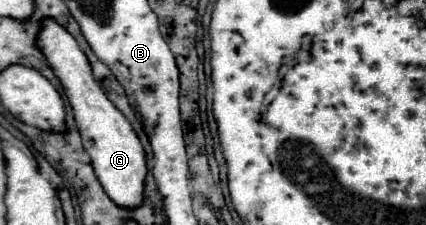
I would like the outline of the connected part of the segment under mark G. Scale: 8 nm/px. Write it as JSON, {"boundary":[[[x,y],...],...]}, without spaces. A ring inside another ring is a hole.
{"boundary":[[[44,17],[44,33],[40,33],[40,49],[44,49],[48,65],[52,65],[52,71],[56,73],[68,95],[84,149],[104,191],[120,207],[138,207],[142,203],[144,191],[146,157],[132,125],[122,115],[122,111],[112,105],[112,101],[106,97],[98,81],[94,79],[90,61],[76,43],[76,39],[52,17]]]}

